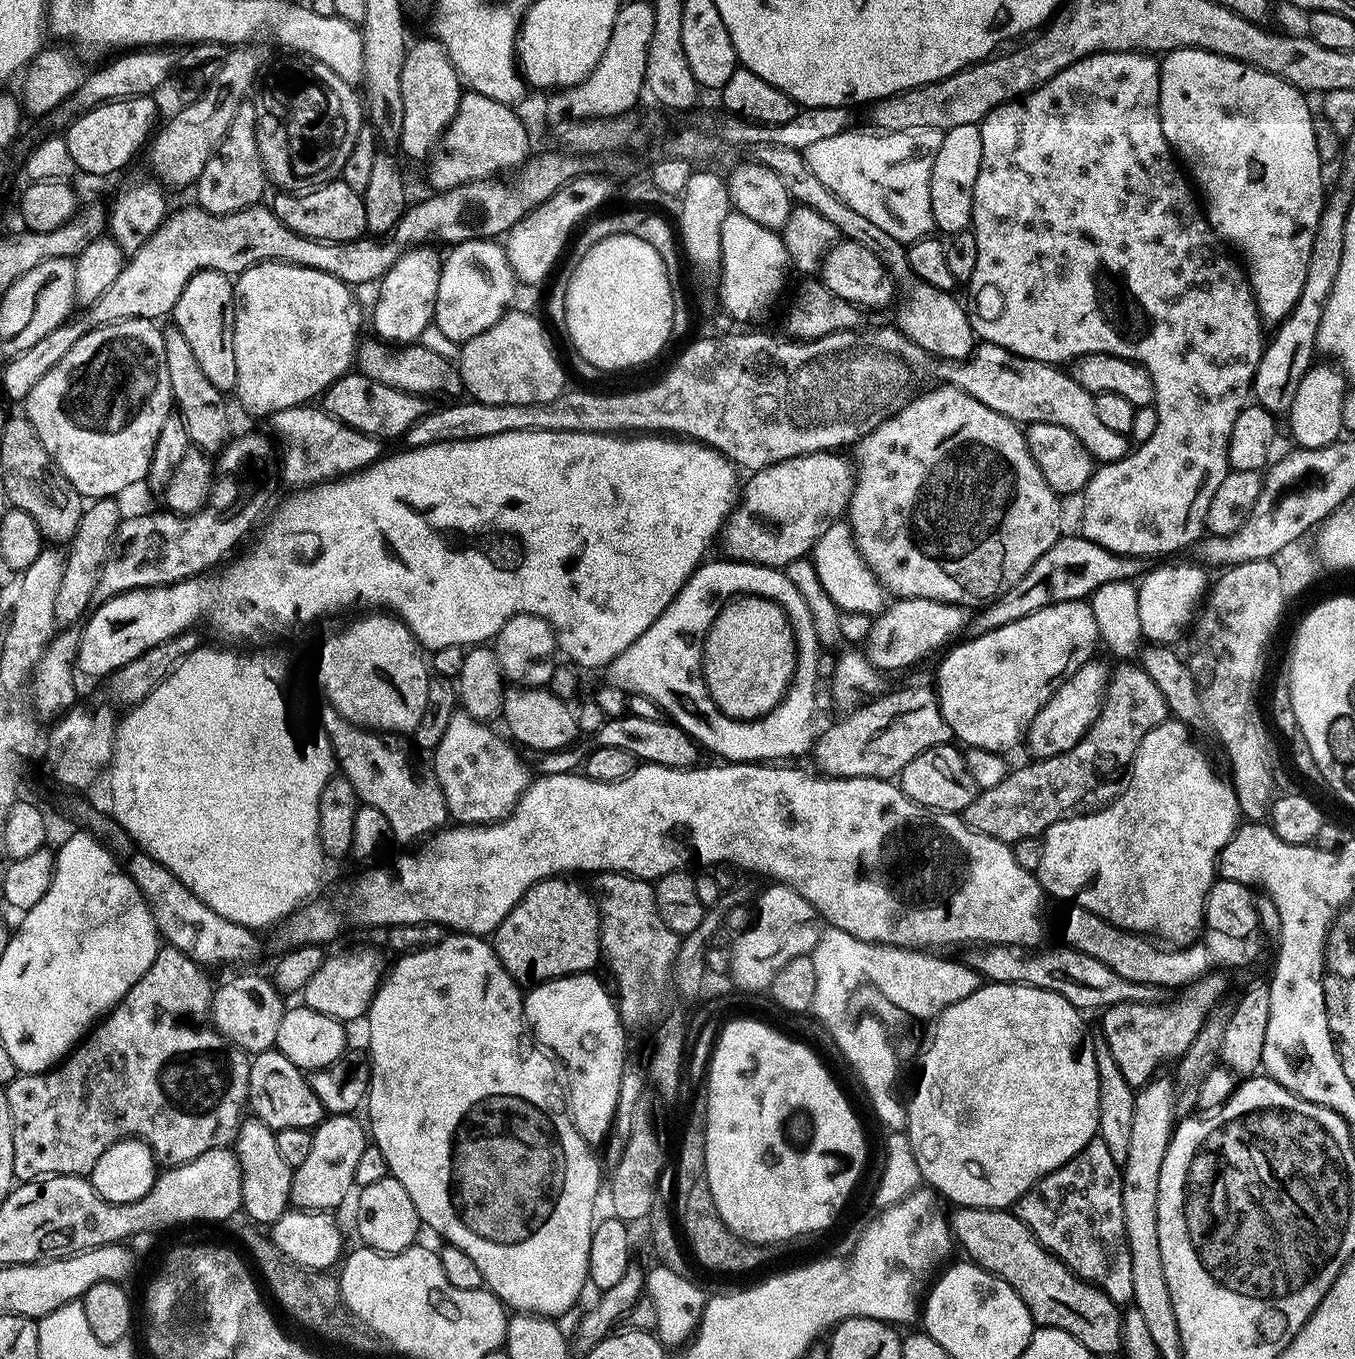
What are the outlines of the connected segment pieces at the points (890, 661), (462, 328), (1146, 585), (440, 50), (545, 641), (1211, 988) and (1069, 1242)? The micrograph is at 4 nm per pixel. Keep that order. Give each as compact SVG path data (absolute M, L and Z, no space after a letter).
M900 600L883 613L876 629L870 636L870 648L868 647L869 660L874 667L882 672L887 670L906 670L928 656L942 649L946 644L951 645L966 628L968 624L969 611L958 607L956 604L934 602L933 600Z
M495 239L468 240L457 244L443 261L434 326L456 344L467 346L478 334L486 334L513 307L518 281L503 243Z
M1170 562L1167 564L1170 564L1168 566L1162 566L1155 570L1155 568L1152 571L1149 571L1144 577L1143 580L1139 583L1138 586L1138 594L1139 594L1139 606L1140 606L1140 620L1142 622L1143 626L1143 632L1144 632L1144 638L1150 643L1150 641L1154 642L1152 644L1158 645L1158 646L1166 646L1164 644L1174 644L1176 643L1184 634L1186 628L1190 625L1190 627L1193 625L1193 622L1195 621L1197 612L1199 611L1201 602L1205 599L1210 580L1208 582L1206 578L1206 574L1204 571L1206 571L1201 565L1194 566L1192 564L1172 564L1176 562Z
M431 39L432 40L424 40L417 45L415 43L409 49L401 76L404 114L400 121L402 133L400 134L399 143L405 154L412 160L429 159L429 156L435 151L435 148L443 139L446 129L448 129L449 125L456 118L459 104L461 104L462 95L464 93L463 81L460 78L459 72L453 66L452 60L444 48L444 44L441 43L439 39Z
M515 616L494 641L496 653L488 646L478 646L466 654L463 672L460 675L460 698L468 715L480 723L498 720L504 711L506 677L501 662L544 662L542 683L551 685L557 668L548 668L546 662L558 662L560 642L555 628L541 616Z
M1209 974L1188 985L1173 1004L1115 1004L1104 1016L1104 1040L1108 1043L1111 1063L1122 1070L1122 1076L1134 1090L1139 1090L1157 1079L1163 1064L1179 1062L1190 1050L1199 1031L1215 1007L1223 1003L1228 992L1224 976Z
M1092 1140L1082 1154L1078 1154L1066 1166L1054 1170L1036 1187L1030 1189L1017 1203L1014 1214L1036 1235L1047 1252L1058 1257L1077 1280L1095 1286L1111 1298L1117 1306L1131 1305L1135 1298L1134 1268L1128 1249L1126 1212L1124 1206L1124 1173L1122 1166L1114 1162L1106 1142Z

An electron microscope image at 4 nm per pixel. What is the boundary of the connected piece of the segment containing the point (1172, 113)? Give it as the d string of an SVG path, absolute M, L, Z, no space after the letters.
M1183 48L1183 49L1182 49L1182 50L1181 50L1181 51L1180 51L1180 52L1174 52L1174 53L1171 53L1171 54L1168 54L1168 55L1165 55L1165 56L1164 56L1164 57L1163 57L1163 60L1162 60L1162 63L1161 63L1161 64L1160 64L1160 121L1161 121L1161 122L1162 122L1162 130L1163 130L1163 131L1164 131L1164 133L1165 133L1165 134L1167 134L1167 135L1168 135L1168 142L1169 142L1169 144L1171 144L1171 145L1172 145L1172 147L1173 147L1173 149L1174 149L1174 152L1175 152L1175 155L1176 155L1176 156L1177 156L1177 157L1179 157L1179 159L1180 159L1180 160L1181 160L1181 161L1183 161L1183 163L1184 163L1184 164L1185 164L1185 165L1186 165L1186 168L1187 168L1187 164L1186 164L1186 163L1188 163L1188 168L1189 168L1189 169L1188 169L1188 168L1187 168L1187 171L1188 171L1188 172L1189 172L1189 173L1190 173L1190 176L1191 176L1191 179L1192 179L1192 180L1193 180L1193 181L1195 181L1195 183L1196 183L1196 184L1197 184L1197 185L1198 185L1198 188L1199 188L1199 184L1198 184L1198 183L1200 183L1200 188L1201 188L1201 189L1200 189L1200 188L1199 188L1199 191L1200 191L1200 192L1201 192L1201 193L1202 193L1202 196L1203 196L1203 192L1202 192L1202 191L1204 191L1204 196L1205 196L1205 198L1206 198L1206 199L1208 199L1208 204L1207 204L1207 203L1206 203L1206 215L1207 215L1207 218L1208 218L1208 222L1209 222L1209 224L1211 224L1211 225L1212 225L1212 231L1213 231L1213 232L1215 232L1215 233L1216 233L1216 235L1217 235L1217 237L1219 237L1219 239L1220 239L1220 240L1221 240L1221 241L1224 241L1224 242L1227 242L1227 240L1229 240L1229 242L1230 242L1230 243L1232 243L1232 244L1233 244L1233 246L1234 246L1234 247L1236 247L1236 248L1237 248L1237 250L1238 250L1238 251L1240 251L1240 256L1241 256L1241 257L1240 257L1240 256L1239 256L1239 259L1240 259L1240 260L1241 260L1241 261L1242 261L1242 264L1243 264L1243 267L1244 267L1244 268L1245 268L1245 269L1246 269L1246 275L1247 275L1247 278L1248 278L1248 281L1249 281L1249 282L1251 282L1251 284L1252 284L1252 293L1254 293L1254 295L1256 295L1256 304L1257 304L1257 306L1258 306L1258 307L1259 307L1259 308L1260 308L1260 315L1261 315L1261 317L1263 317L1263 319L1264 319L1264 320L1265 320L1265 321L1267 321L1267 323L1268 323L1268 324L1269 324L1269 325L1272 325L1272 326L1279 326L1279 325L1281 325L1281 324L1283 324L1283 322L1284 322L1284 320L1285 320L1285 319L1287 319L1287 317L1288 317L1288 316L1289 316L1289 315L1290 315L1290 314L1291 314L1291 312L1292 312L1292 311L1293 311L1293 310L1294 310L1294 308L1295 308L1295 304L1296 304L1296 303L1297 303L1297 302L1298 302L1298 300L1299 300L1299 299L1300 299L1300 297L1301 297L1301 296L1302 296L1302 290L1303 290L1303 286L1305 286L1305 285L1306 285L1306 280L1307 280L1307 270L1308 270L1308 269L1309 269L1309 267L1310 267L1310 258L1311 258L1311 255L1312 255L1312 253L1313 253L1313 251L1314 251L1314 240L1315 240L1315 235L1316 235L1316 234L1318 234L1318 228L1319 228L1319 220L1320 220L1320 219L1321 219L1321 218L1322 218L1322 216L1323 216L1323 210L1324 210L1324 205L1325 205L1325 201L1326 201L1326 189L1325 189L1325 190L1324 190L1324 172L1323 172L1323 170L1322 170L1322 169L1320 169L1320 148L1319 148L1319 146L1318 146L1318 145L1316 145L1316 128L1315 128L1315 126L1314 126L1314 125L1312 125L1312 112L1311 112L1311 110L1310 110L1310 109L1308 109L1308 104L1307 104L1307 102L1306 102L1306 101L1304 101L1304 100L1307 100L1307 99L1306 99L1306 96L1305 96L1305 93L1303 93L1303 92L1301 92L1301 91L1300 91L1300 89L1299 89L1299 88L1294 88L1294 87L1292 87L1292 85L1291 85L1291 84L1287 84L1287 83L1286 83L1286 82L1285 82L1285 80L1280 80L1280 79L1279 79L1279 78L1278 78L1278 77L1277 77L1277 76L1271 76L1271 75L1270 75L1270 73L1269 73L1269 72L1261 72L1261 71L1260 71L1260 69L1259 69L1259 68L1251 68L1251 67L1250 67L1250 66L1249 66L1249 65L1248 65L1248 64L1241 64L1241 63L1240 63L1240 61L1239 61L1239 60L1229 60L1229 59L1228 59L1228 57L1227 57L1227 56L1219 56L1219 55L1218 55L1218 54L1214 54L1214 53L1213 53L1213 52L1203 52L1203 50L1201 50L1201 48Z

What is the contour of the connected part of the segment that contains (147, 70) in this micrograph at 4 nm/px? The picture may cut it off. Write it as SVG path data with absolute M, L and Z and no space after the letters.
M46 50L33 62L24 82L20 100L25 113L32 116L46 116L60 107L66 100L78 93L84 86L84 96L93 105L111 104L114 100L134 100L138 96L151 97L164 83L174 76L174 60L168 50L134 50L121 55L86 79L85 65L66 51Z

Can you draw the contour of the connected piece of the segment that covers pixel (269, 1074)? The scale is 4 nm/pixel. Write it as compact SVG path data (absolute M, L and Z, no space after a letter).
M279 1050L261 1052L253 1059L248 1102L251 1115L275 1133L282 1130L315 1130L326 1119L324 1106L312 1089L309 1077Z

